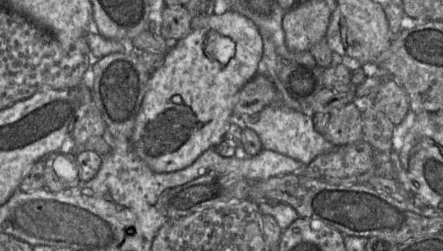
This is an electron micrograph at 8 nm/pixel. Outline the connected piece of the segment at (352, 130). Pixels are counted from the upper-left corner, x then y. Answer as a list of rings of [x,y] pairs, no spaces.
[[[354,103],[333,109],[324,137],[335,146],[363,141],[362,112]]]

